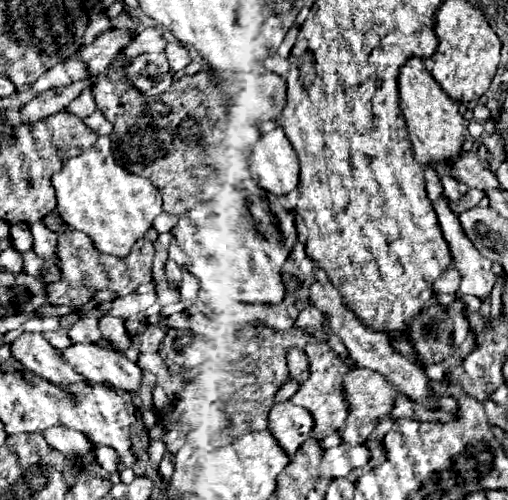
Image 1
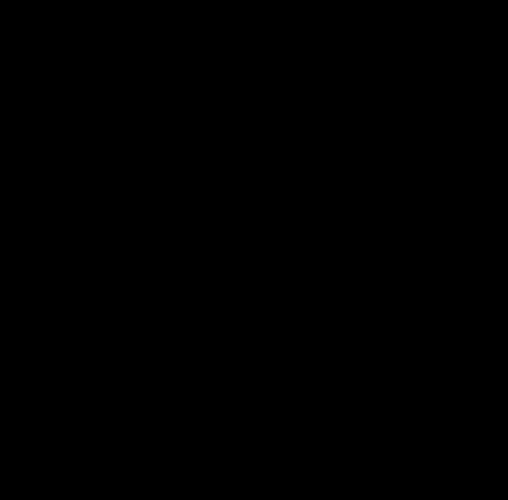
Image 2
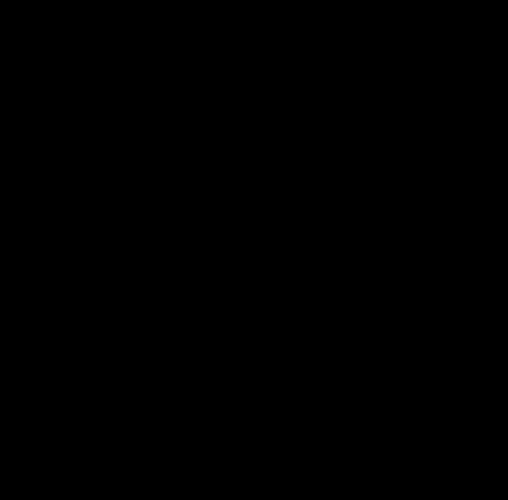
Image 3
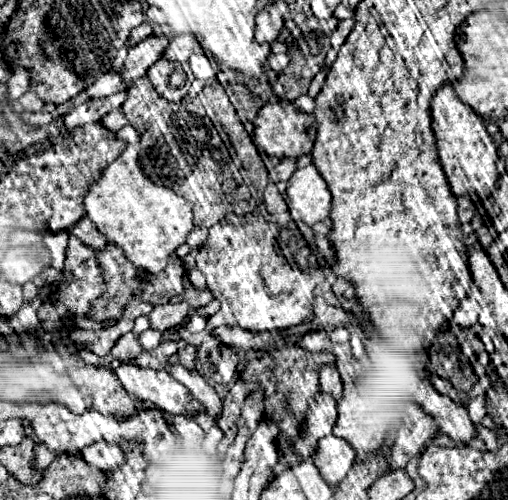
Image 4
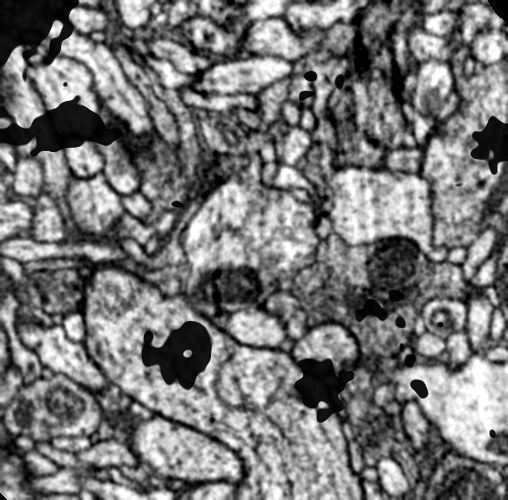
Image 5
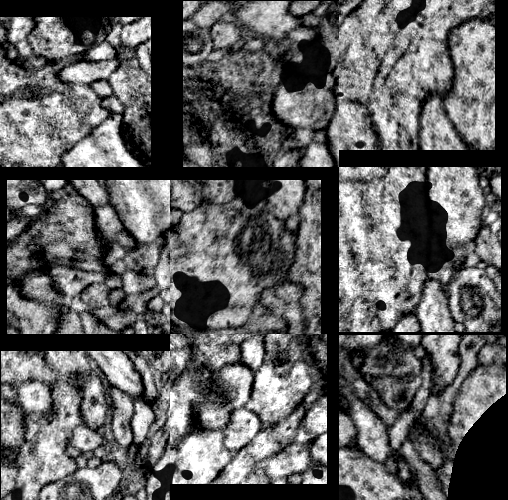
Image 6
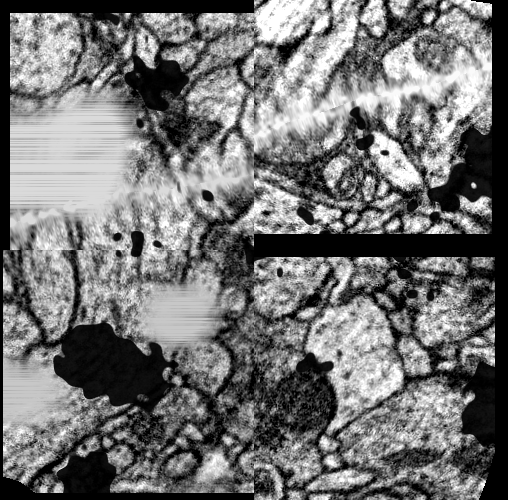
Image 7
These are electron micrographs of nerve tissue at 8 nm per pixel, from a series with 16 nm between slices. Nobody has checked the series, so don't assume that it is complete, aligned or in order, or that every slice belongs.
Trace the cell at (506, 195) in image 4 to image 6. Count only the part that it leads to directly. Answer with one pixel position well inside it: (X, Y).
(490, 248)

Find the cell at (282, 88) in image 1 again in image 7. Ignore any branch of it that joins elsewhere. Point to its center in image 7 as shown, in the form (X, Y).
(206, 364)

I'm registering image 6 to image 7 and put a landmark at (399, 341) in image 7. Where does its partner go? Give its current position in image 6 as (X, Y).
(106, 201)

